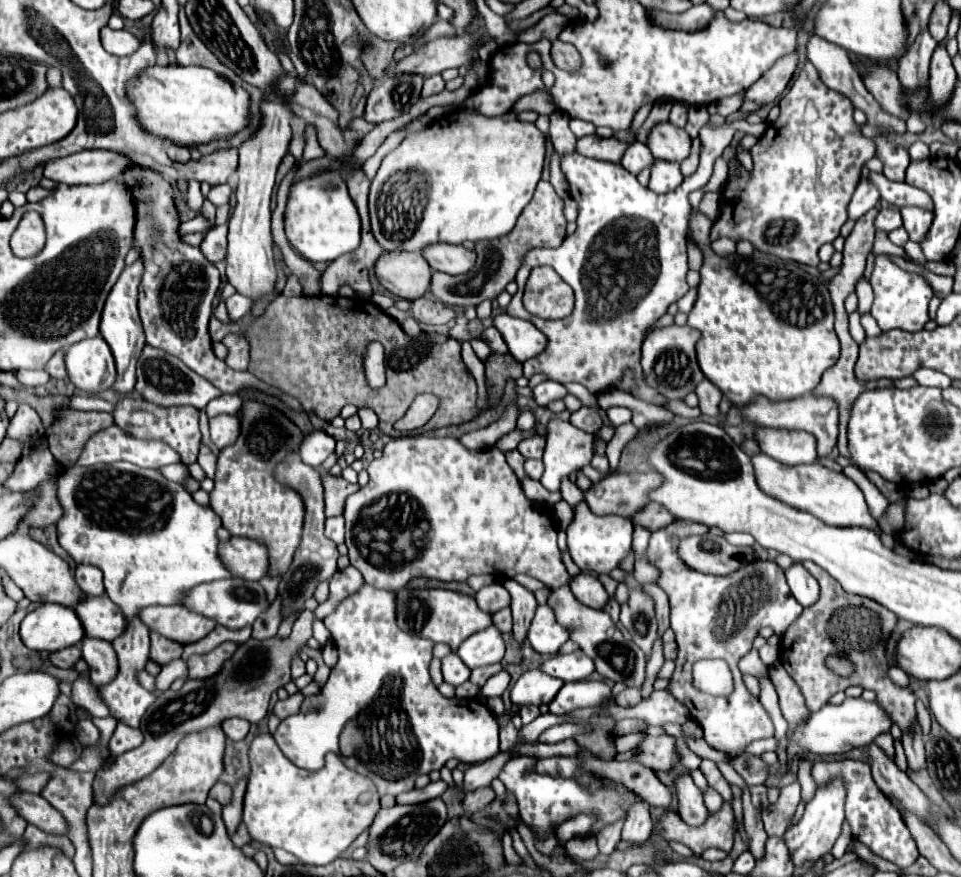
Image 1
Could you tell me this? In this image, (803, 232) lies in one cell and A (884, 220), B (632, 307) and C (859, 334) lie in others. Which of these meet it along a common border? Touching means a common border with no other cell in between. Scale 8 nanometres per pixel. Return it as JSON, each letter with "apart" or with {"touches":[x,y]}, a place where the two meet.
{"A":"apart","B":{"touches":[764,131]},"C":"apart"}

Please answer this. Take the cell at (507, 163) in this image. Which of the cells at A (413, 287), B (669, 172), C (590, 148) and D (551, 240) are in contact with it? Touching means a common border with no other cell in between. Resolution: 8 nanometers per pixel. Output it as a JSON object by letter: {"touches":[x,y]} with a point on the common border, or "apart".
{"A":{"touches":[403,250]},"B":"apart","C":"apart","D":{"touches":[516,220]}}

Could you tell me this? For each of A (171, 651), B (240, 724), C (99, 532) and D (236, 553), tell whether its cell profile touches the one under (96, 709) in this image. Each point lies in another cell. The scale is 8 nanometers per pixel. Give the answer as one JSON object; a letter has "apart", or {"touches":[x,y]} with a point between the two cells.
{"A":"apart","B":"apart","C":{"touches":[107,707]},"D":"apart"}

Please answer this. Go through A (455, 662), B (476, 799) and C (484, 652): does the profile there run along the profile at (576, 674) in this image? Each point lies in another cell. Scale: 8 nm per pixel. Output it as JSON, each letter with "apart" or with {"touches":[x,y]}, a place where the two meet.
{"A":"apart","B":"apart","C":"apart"}

